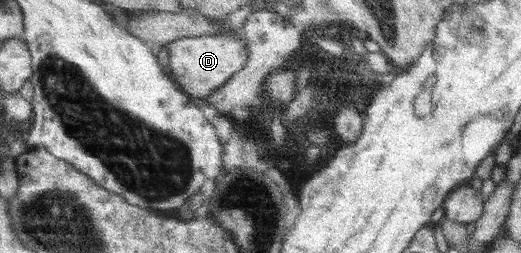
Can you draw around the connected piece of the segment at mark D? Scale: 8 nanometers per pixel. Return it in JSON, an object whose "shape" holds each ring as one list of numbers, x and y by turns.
{"shape":[[202,35,179,38,167,45,173,75,171,77,186,94,192,97,207,98,222,88,231,77,245,68,249,61,247,45,235,35]]}

